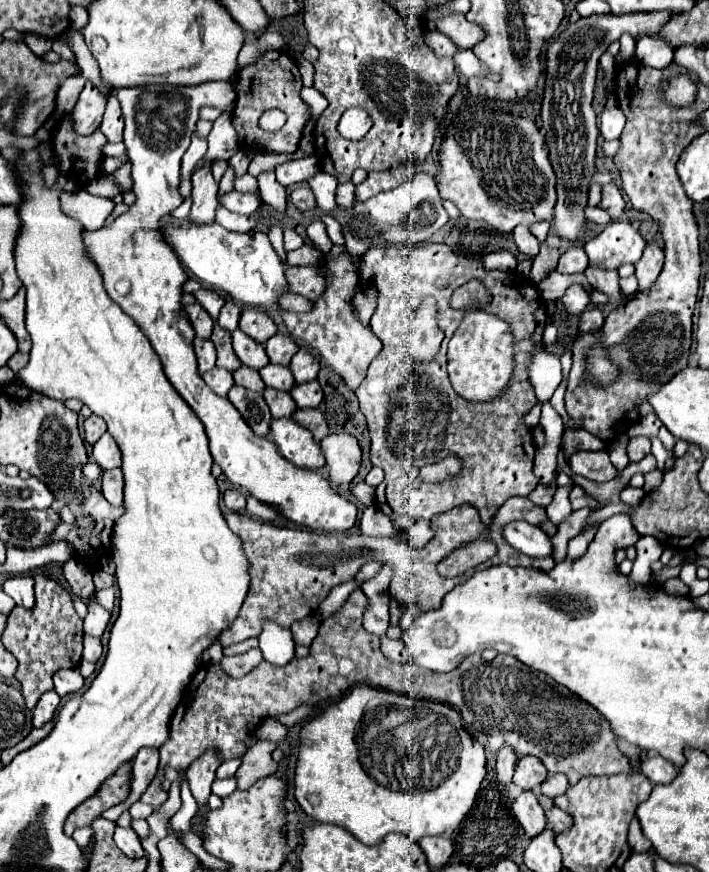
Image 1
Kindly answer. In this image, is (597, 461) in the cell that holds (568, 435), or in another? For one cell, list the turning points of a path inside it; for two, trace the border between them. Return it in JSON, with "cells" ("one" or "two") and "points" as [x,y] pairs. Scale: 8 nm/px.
{"cells":"two","points":[[568,460],[572,456],[572,454],[574,454],[574,452],[577,452],[578,450],[585,450],[586,452],[596,452],[596,450],[606,449]]}

